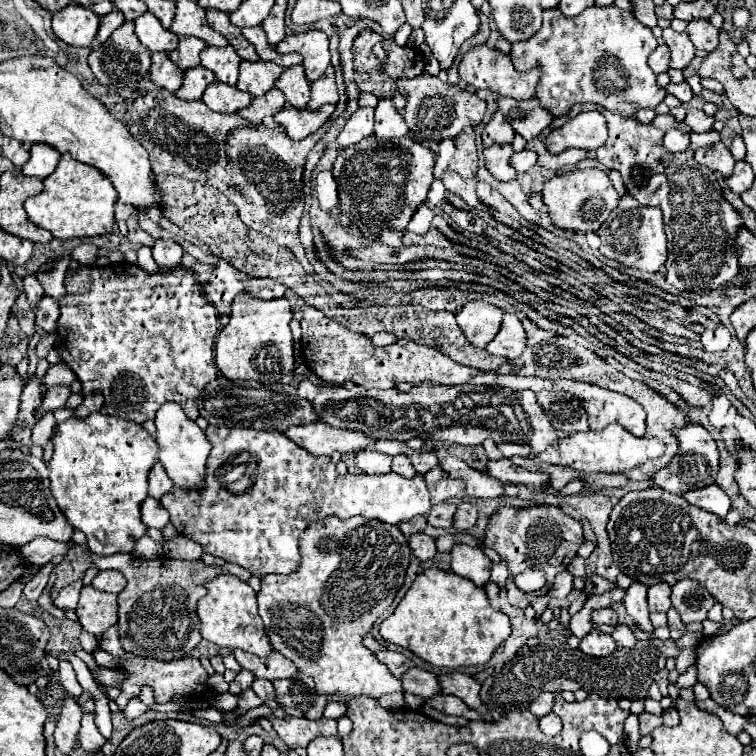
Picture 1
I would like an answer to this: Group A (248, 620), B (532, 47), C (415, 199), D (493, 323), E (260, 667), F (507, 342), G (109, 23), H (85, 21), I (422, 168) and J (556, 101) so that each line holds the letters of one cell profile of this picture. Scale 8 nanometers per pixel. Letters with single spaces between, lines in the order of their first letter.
A
B J
C I
D
E
F
G
H

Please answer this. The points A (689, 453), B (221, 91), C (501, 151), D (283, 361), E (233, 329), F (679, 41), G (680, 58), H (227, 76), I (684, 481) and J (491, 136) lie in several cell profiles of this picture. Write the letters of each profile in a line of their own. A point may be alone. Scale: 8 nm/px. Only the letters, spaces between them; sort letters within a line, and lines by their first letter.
A I
B
C
D E
F G
H
J

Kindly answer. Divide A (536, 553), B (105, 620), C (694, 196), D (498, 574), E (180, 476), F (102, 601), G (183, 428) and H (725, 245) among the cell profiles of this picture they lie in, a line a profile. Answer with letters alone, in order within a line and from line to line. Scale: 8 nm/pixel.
A
B F
C H
D
E G

